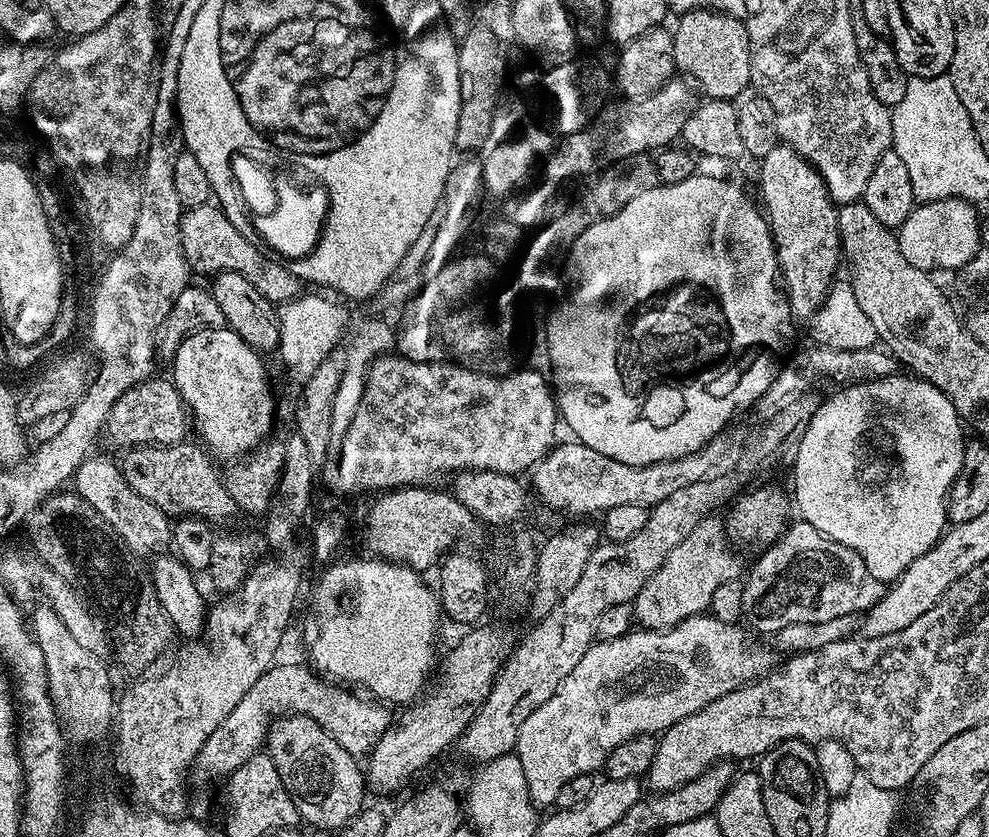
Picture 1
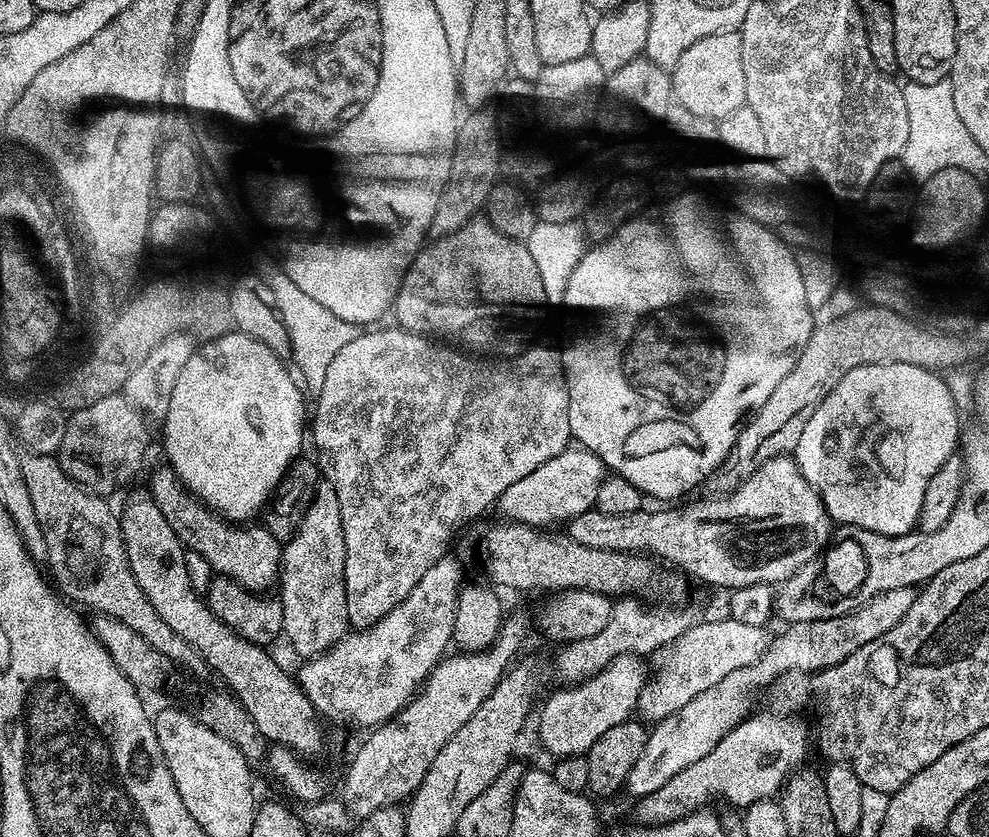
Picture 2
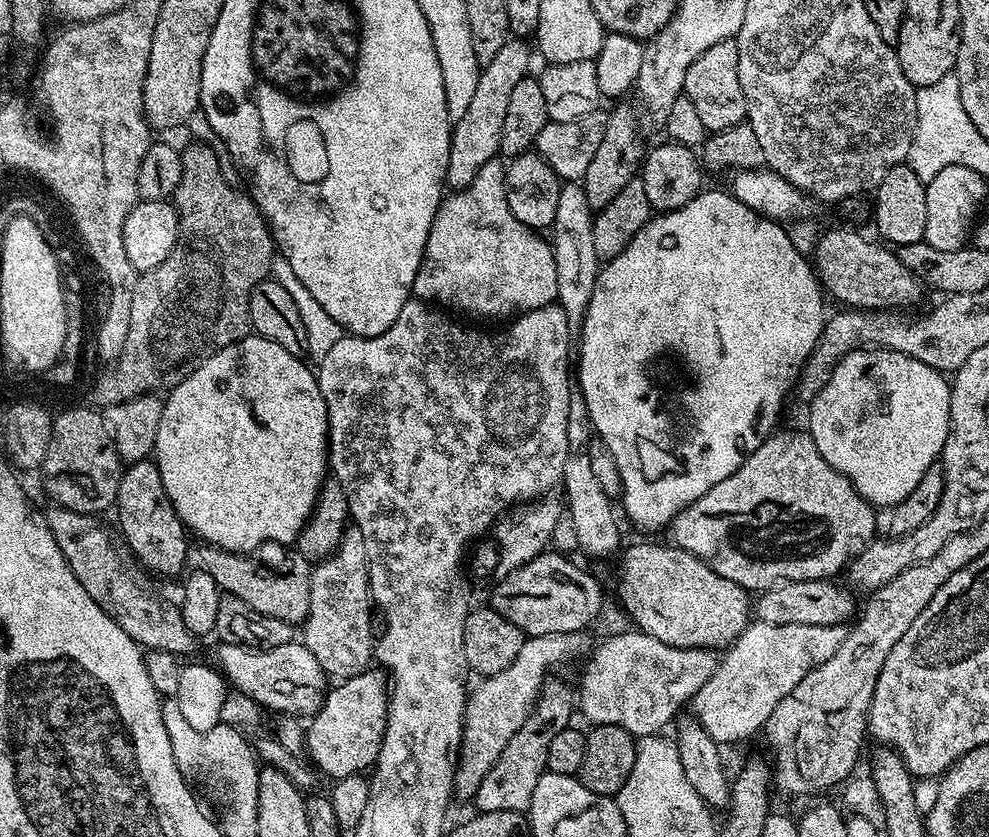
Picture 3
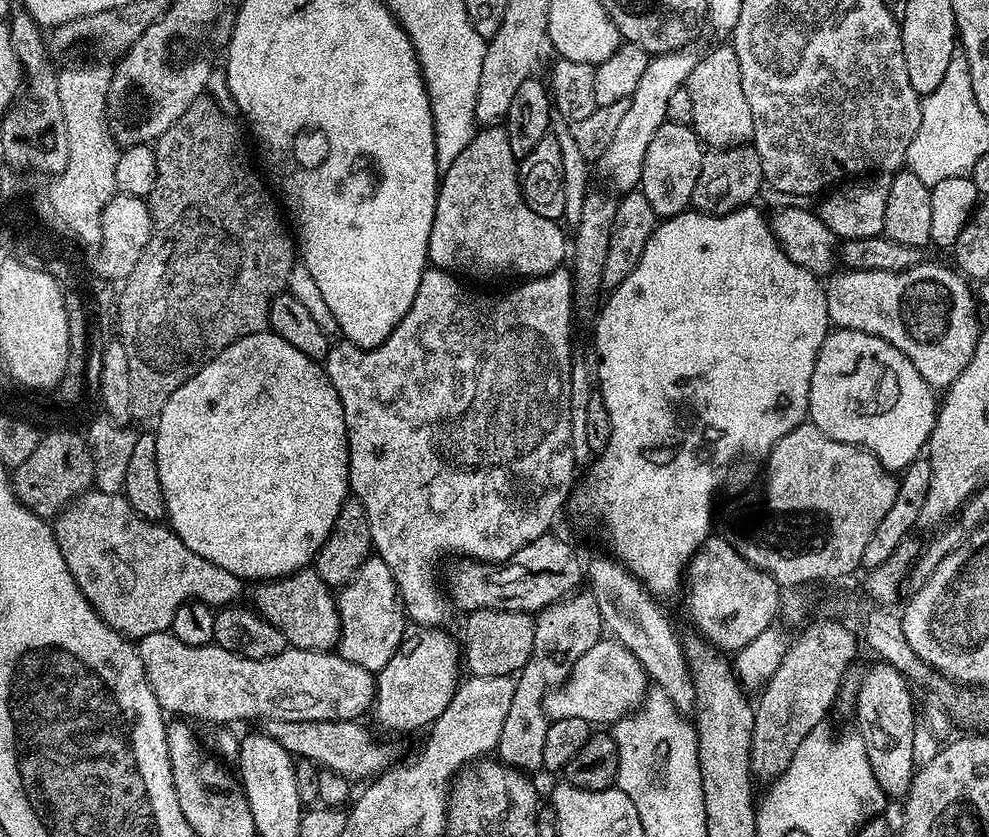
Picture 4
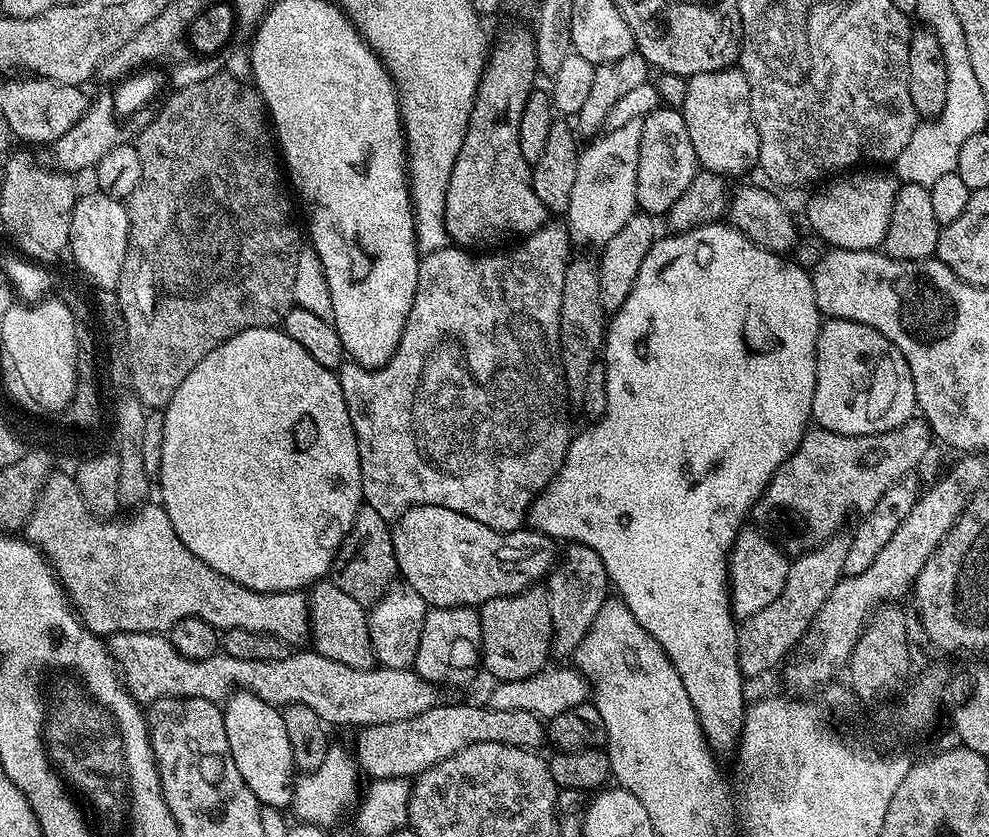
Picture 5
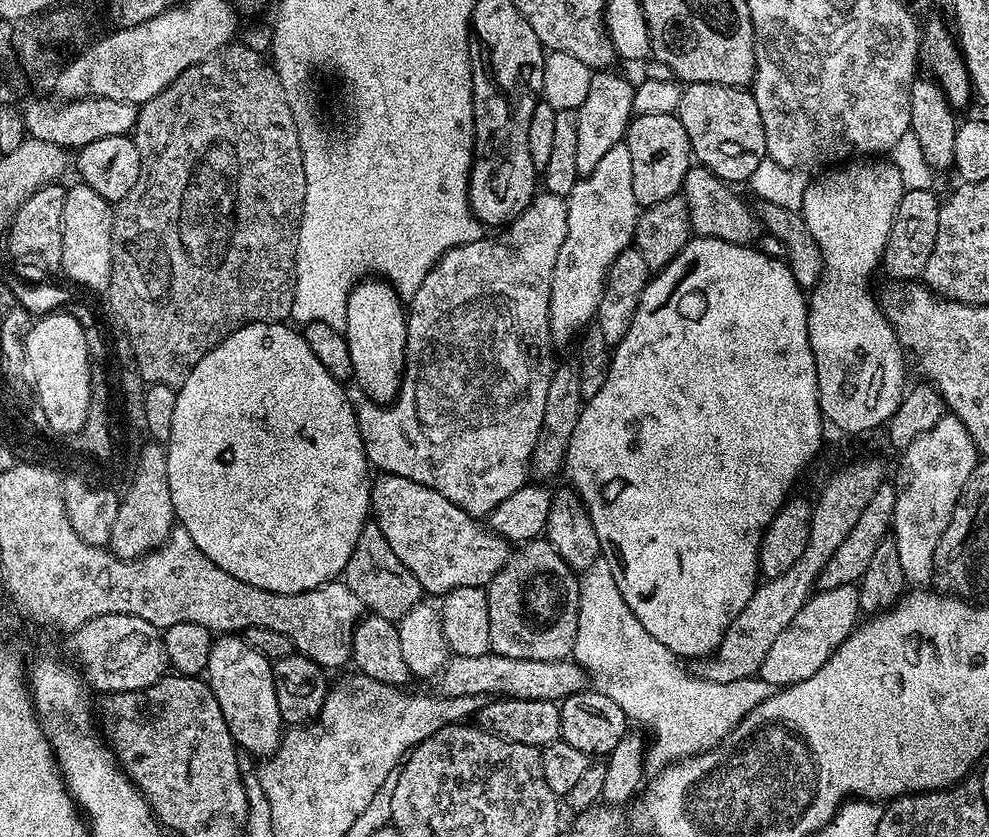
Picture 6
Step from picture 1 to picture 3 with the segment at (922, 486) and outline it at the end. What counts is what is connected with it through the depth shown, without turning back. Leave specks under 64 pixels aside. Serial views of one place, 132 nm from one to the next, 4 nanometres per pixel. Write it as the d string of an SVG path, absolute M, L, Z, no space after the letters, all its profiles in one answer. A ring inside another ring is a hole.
M861 346L858 350L846 354L836 363L834 370L830 374L830 378L822 386L820 393L810 401L809 408L812 409L808 412L806 431L814 438L814 446L818 446L818 454L822 454L822 458L826 458L826 462L830 462L830 466L834 466L834 470L842 473L855 486L856 493L864 497L869 504L875 506L877 509L887 510L892 505L902 502L902 498L906 498L906 494L910 494L910 490L914 490L914 486L918 486L918 482L922 482L926 470L930 470L930 466L941 459L944 443L946 442L946 434L950 426L951 393L952 389L949 381L946 379L945 373L938 371L936 368L926 366L926 362L915 360L901 352L892 352L888 348Z

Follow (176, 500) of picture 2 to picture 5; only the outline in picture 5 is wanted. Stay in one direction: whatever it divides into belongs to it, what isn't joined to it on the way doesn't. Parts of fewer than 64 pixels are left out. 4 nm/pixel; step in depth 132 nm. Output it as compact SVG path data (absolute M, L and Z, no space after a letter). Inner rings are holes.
M325 578L311 585L308 597L308 626L310 644L320 656L342 662L342 666L355 668L377 667L376 655L368 633L368 612L350 594L342 594L331 579Z

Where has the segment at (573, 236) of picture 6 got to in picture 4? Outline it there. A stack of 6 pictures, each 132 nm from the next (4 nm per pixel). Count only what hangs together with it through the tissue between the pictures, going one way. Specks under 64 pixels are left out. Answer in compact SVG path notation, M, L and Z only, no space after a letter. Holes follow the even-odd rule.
M685 46L676 52L661 52L649 59L646 74L642 74L634 94L627 99L628 105L622 123L614 129L614 138L610 138L610 146L606 146L598 161L601 178L606 183L613 184L608 186L617 193L623 194L639 189L646 146L650 146L650 138L658 134L658 126L666 123L668 119L666 106L670 106L670 97L674 94L674 90L685 87L690 78L690 70L694 70L700 57L699 51L695 52L691 46Z

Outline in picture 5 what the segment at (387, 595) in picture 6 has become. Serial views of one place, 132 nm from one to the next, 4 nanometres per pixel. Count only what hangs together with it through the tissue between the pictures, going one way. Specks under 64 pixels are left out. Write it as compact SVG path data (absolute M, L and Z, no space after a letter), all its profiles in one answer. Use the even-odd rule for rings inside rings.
M361 506L346 538L340 544L332 563L330 579L342 594L350 594L359 604L371 606L381 600L384 593L397 583L396 555L392 545L392 529L378 510Z

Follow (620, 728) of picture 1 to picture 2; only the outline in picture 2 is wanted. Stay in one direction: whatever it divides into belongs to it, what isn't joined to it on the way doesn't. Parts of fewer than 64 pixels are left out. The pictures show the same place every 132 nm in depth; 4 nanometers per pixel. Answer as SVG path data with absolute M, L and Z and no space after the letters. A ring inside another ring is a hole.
M619 656L614 658L614 662L610 662L610 666L598 670L598 674L594 674L590 679L561 687L561 692L554 693L545 702L544 709L540 712L541 746L552 755L552 758L579 756L587 753L588 748L594 746L594 742L598 742L598 738L602 738L602 734L606 734L606 730L618 726L637 711L640 695L650 675L649 665L647 668L644 664L647 663L639 656Z

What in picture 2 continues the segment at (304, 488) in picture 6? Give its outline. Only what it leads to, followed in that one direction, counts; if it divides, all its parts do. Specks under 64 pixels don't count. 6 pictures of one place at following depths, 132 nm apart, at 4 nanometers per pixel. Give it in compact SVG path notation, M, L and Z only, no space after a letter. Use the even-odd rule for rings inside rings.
M229 330L223 336L213 340L205 340L197 347L196 351L192 353L192 357L186 362L186 366L182 366L182 374L178 374L178 383L174 385L174 394L170 394L170 410L166 410L162 421L164 452L168 455L167 463L174 469L185 488L196 499L201 500L206 507L229 522L248 522L259 517L265 511L266 505L271 501L276 488L280 485L280 480L288 473L288 468L293 460L301 455L300 447L306 444L305 393L290 368L290 373L288 373L288 368L289 365L277 358L271 350L266 350L266 346L262 346L262 342L258 342L241 332Z

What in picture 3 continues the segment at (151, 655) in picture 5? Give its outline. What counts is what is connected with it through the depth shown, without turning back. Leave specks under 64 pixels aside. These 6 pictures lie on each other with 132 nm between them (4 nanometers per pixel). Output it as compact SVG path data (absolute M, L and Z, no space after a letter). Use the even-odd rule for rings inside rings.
M302 642L274 646L274 650L254 650L246 646L217 643L216 660L219 671L233 689L248 695L261 709L272 712L293 712L296 716L311 717L317 712L326 695L326 677L318 658Z

